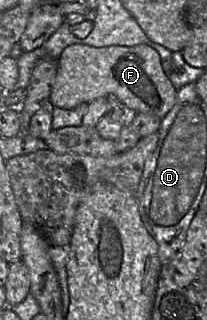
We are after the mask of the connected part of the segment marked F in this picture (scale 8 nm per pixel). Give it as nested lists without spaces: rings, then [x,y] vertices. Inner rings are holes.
[[[72,44],[62,51],[57,61],[57,74],[49,98],[54,107],[69,110],[82,103],[88,104],[97,98],[113,94],[136,113],[152,114],[162,120],[176,103],[177,90],[162,68],[159,53],[146,44],[100,48],[84,44]]]

